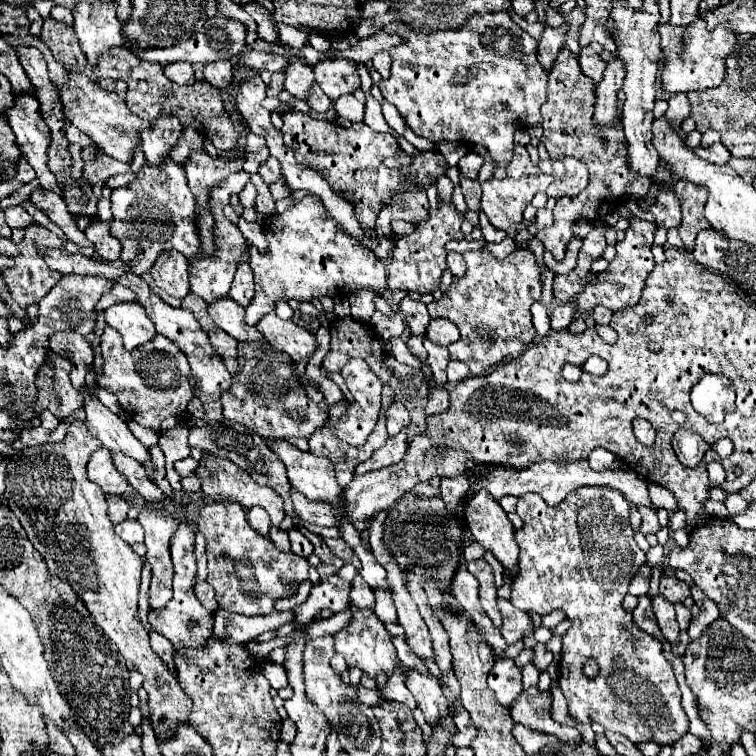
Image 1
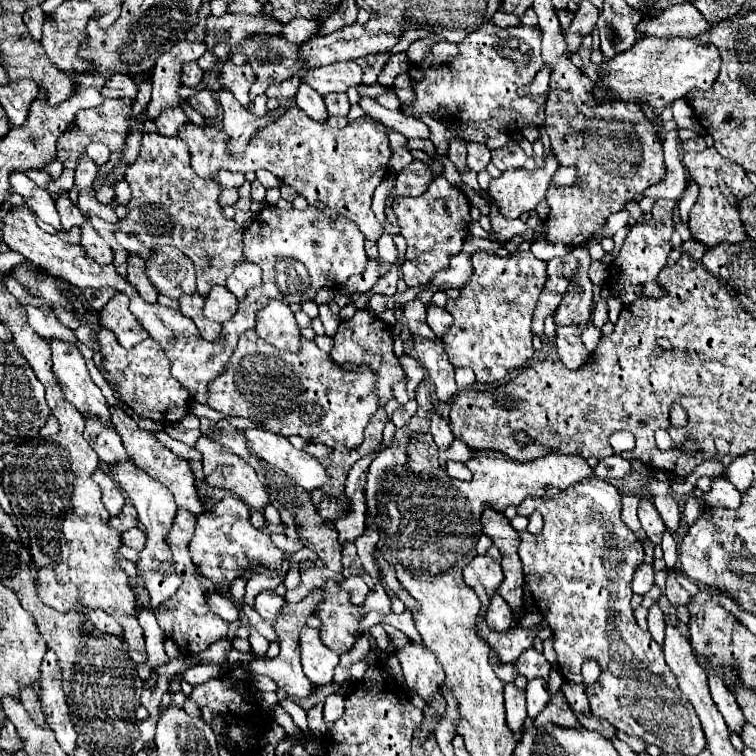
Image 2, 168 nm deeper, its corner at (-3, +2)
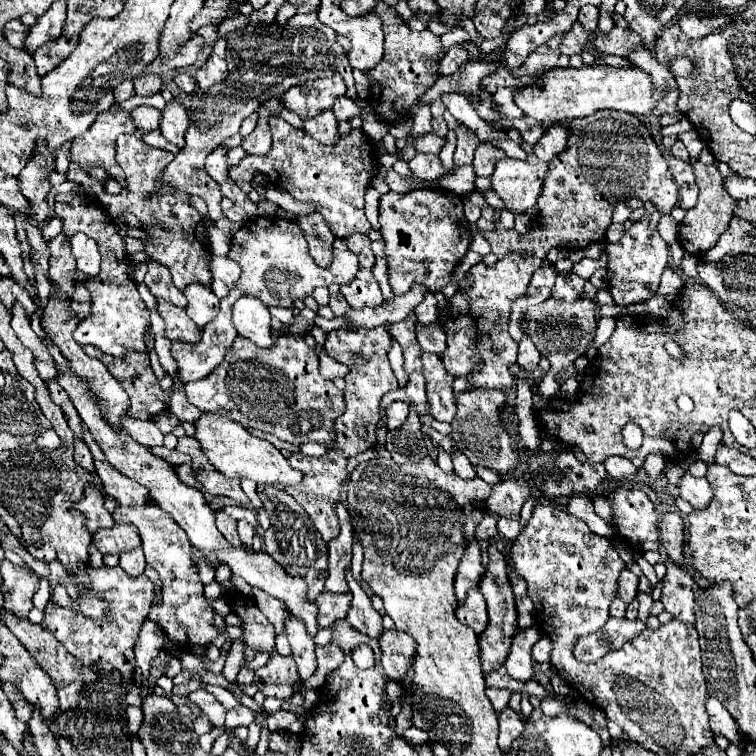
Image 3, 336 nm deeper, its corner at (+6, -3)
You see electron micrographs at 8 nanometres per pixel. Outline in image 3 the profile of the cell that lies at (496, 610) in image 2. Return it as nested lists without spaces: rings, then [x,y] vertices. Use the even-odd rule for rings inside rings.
[[[471,589],[467,593],[467,599],[459,603],[455,615],[463,625],[471,627],[477,635],[483,633],[487,627],[487,607],[485,607],[483,595],[477,589]]]

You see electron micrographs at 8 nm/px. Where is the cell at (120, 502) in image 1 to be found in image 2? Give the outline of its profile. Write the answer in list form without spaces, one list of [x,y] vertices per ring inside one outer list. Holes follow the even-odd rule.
[[[126,504],[124,508],[122,508],[122,512],[120,512],[120,516],[116,516],[116,518],[110,518],[110,528],[114,528],[114,530],[118,530],[120,534],[122,532],[126,532],[126,530],[130,530],[130,528],[134,528],[136,524],[138,524],[138,514],[136,514],[136,508],[132,506],[132,504]]]

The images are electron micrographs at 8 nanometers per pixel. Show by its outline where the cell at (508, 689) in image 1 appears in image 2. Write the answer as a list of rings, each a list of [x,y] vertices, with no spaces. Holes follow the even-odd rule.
[[[514,684],[504,686],[504,698],[506,698],[506,724],[514,732],[516,738],[522,734],[522,726],[526,720],[526,694],[518,690]]]

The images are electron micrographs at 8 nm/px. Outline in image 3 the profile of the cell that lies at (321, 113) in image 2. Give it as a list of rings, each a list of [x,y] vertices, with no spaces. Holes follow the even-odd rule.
[[[331,109],[321,111],[319,115],[315,115],[311,119],[303,119],[303,127],[305,127],[305,131],[311,137],[315,137],[321,143],[329,143],[329,145],[335,143],[337,135],[339,135],[339,131],[337,131],[337,119],[335,119],[335,115],[333,115]]]

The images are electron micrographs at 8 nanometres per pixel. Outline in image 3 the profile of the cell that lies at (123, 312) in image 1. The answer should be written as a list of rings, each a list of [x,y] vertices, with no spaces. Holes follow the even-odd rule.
[[[63,193],[57,195],[55,199],[55,211],[57,217],[63,219],[63,233],[73,235],[77,231],[93,237],[99,245],[101,253],[101,273],[95,278],[87,281],[86,286],[91,291],[93,305],[91,305],[91,315],[85,317],[79,327],[75,329],[73,337],[79,345],[95,345],[103,353],[123,357],[129,351],[145,351],[143,343],[143,331],[149,325],[149,313],[143,307],[141,299],[137,293],[131,289],[135,287],[133,281],[129,279],[129,259],[125,253],[125,243],[121,235],[117,235],[111,217],[101,209],[97,201],[75,201],[73,193]]]

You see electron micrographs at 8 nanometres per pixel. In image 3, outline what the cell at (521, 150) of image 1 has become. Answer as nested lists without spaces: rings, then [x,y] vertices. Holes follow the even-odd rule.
[[[481,143],[475,151],[475,161],[473,161],[473,169],[477,175],[491,175],[493,167],[499,159],[505,157],[505,151],[493,147],[491,143]]]

